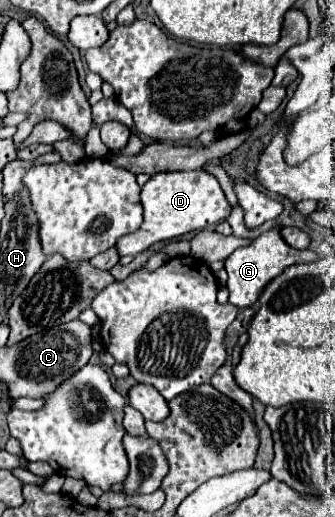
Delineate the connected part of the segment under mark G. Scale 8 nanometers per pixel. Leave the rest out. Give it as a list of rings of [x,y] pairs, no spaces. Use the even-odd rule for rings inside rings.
[[[278,229],[266,231],[260,237],[256,237],[248,247],[240,247],[236,249],[228,259],[226,259],[226,271],[228,271],[228,291],[230,291],[230,303],[236,305],[238,309],[246,309],[252,307],[262,291],[266,289],[266,285],[278,277],[286,267],[296,265],[296,263],[312,263],[318,261],[318,253],[316,251],[300,251],[300,249],[292,249],[290,245],[286,245],[280,239]]]

